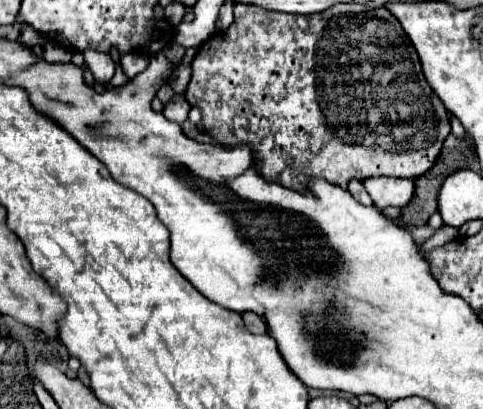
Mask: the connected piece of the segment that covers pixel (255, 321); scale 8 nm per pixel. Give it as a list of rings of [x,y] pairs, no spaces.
[[[244,312],[242,318],[244,318],[246,328],[248,328],[252,334],[266,334],[266,324],[262,322],[262,318],[260,318],[258,314],[254,314],[254,312]]]

